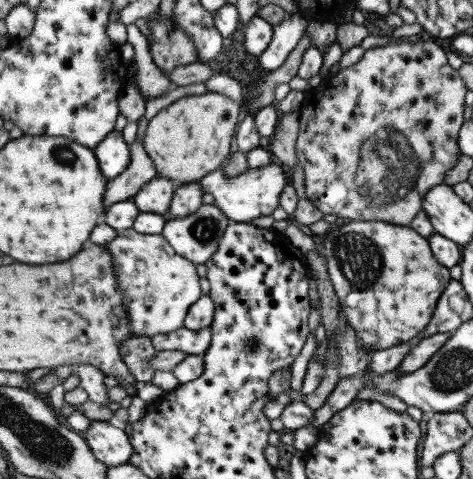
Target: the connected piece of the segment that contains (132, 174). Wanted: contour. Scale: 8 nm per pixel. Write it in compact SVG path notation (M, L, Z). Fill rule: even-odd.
M143 139L135 140L130 145L130 152L130 166L118 178L110 180L107 184L103 200L105 211L121 201L134 199L141 188L159 175Z

